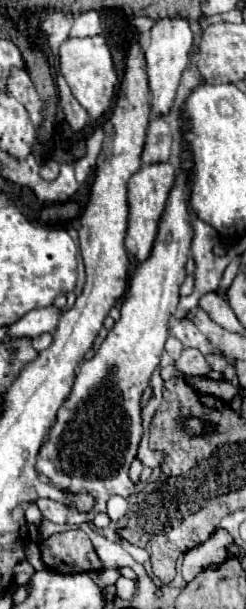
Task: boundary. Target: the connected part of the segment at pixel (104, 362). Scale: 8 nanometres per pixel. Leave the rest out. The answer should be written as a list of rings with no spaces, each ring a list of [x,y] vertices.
[[[182,144],[180,170],[176,170],[174,174],[174,186],[158,224],[154,248],[148,260],[134,270],[126,300],[120,308],[120,320],[112,326],[94,358],[82,362],[72,392],[60,406],[58,418],[38,452],[38,474],[48,476],[52,484],[64,490],[84,490],[96,498],[96,506],[92,512],[76,512],[48,498],[36,500],[42,516],[50,522],[76,526],[82,522],[92,522],[98,512],[106,512],[106,502],[110,496],[120,494],[128,498],[138,490],[138,486],[130,480],[128,470],[132,460],[136,458],[142,438],[140,398],[150,382],[154,368],[160,364],[164,342],[168,338],[170,318],[176,312],[180,298],[178,292],[186,278],[184,266],[194,238],[188,214],[188,176],[192,172],[192,166],[192,152],[186,144]]]

